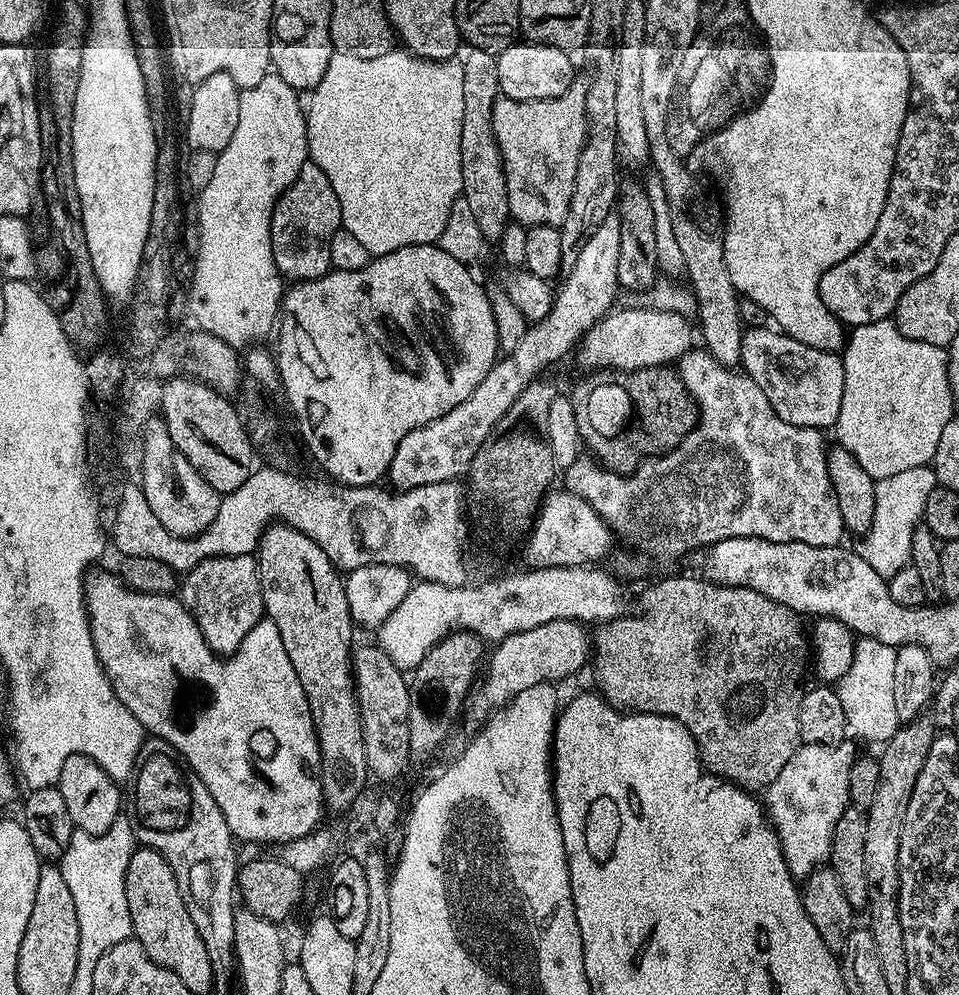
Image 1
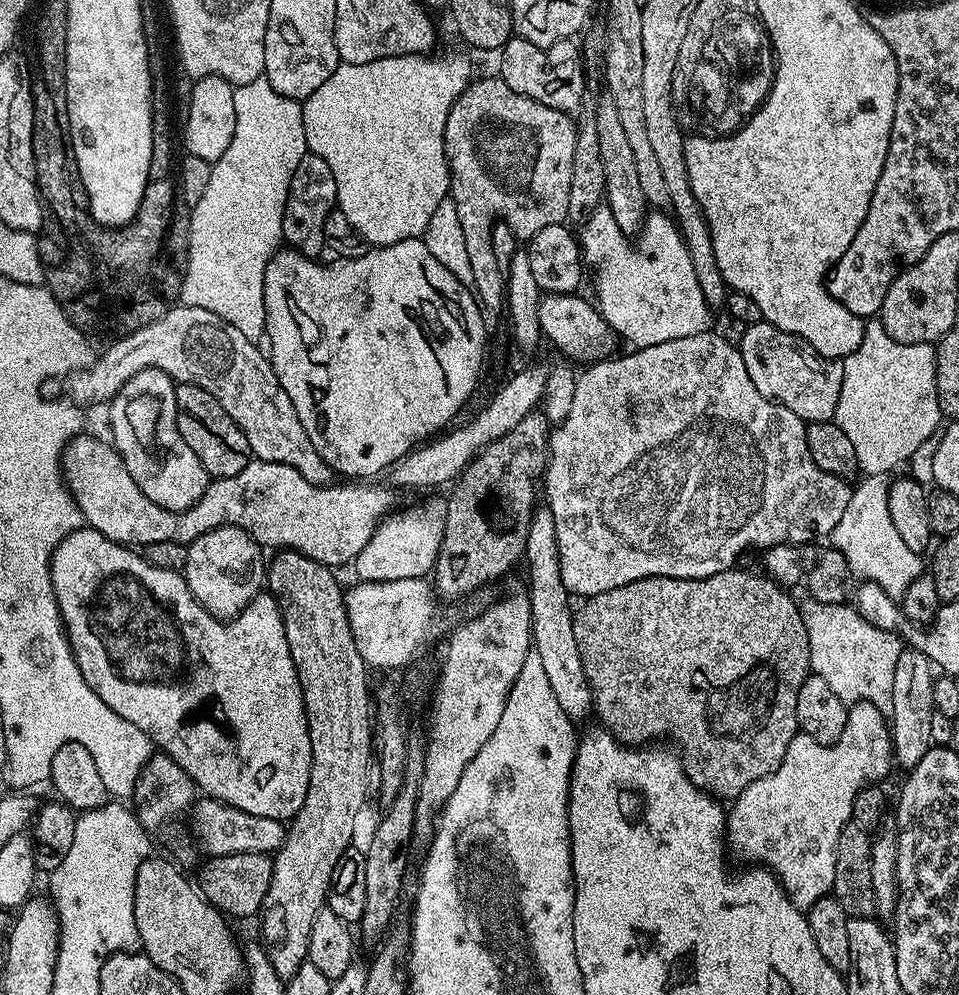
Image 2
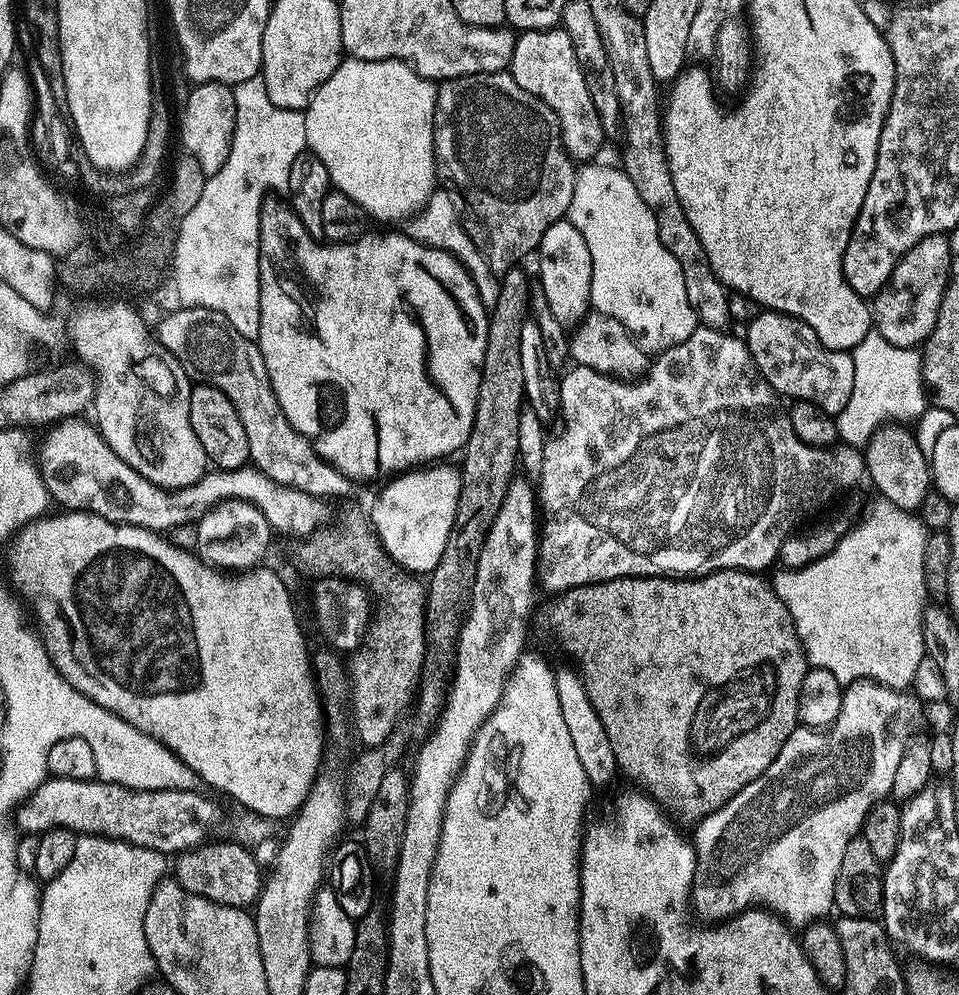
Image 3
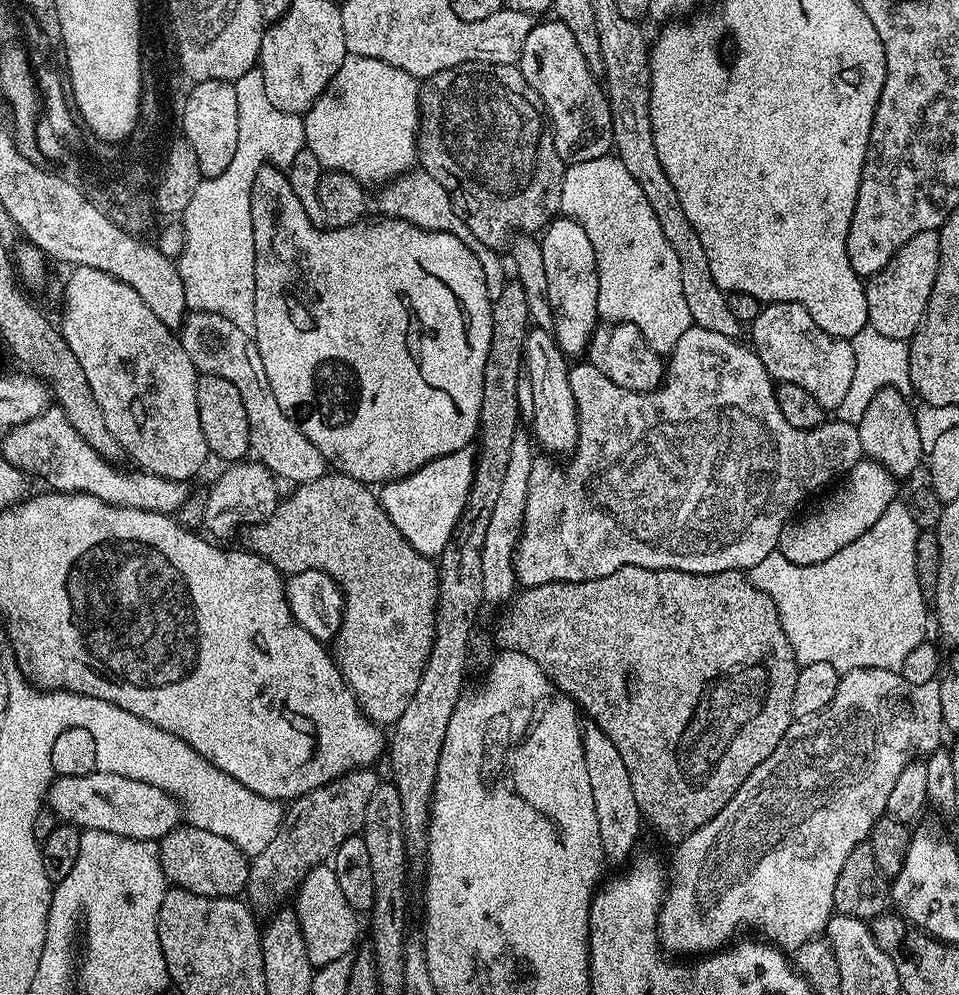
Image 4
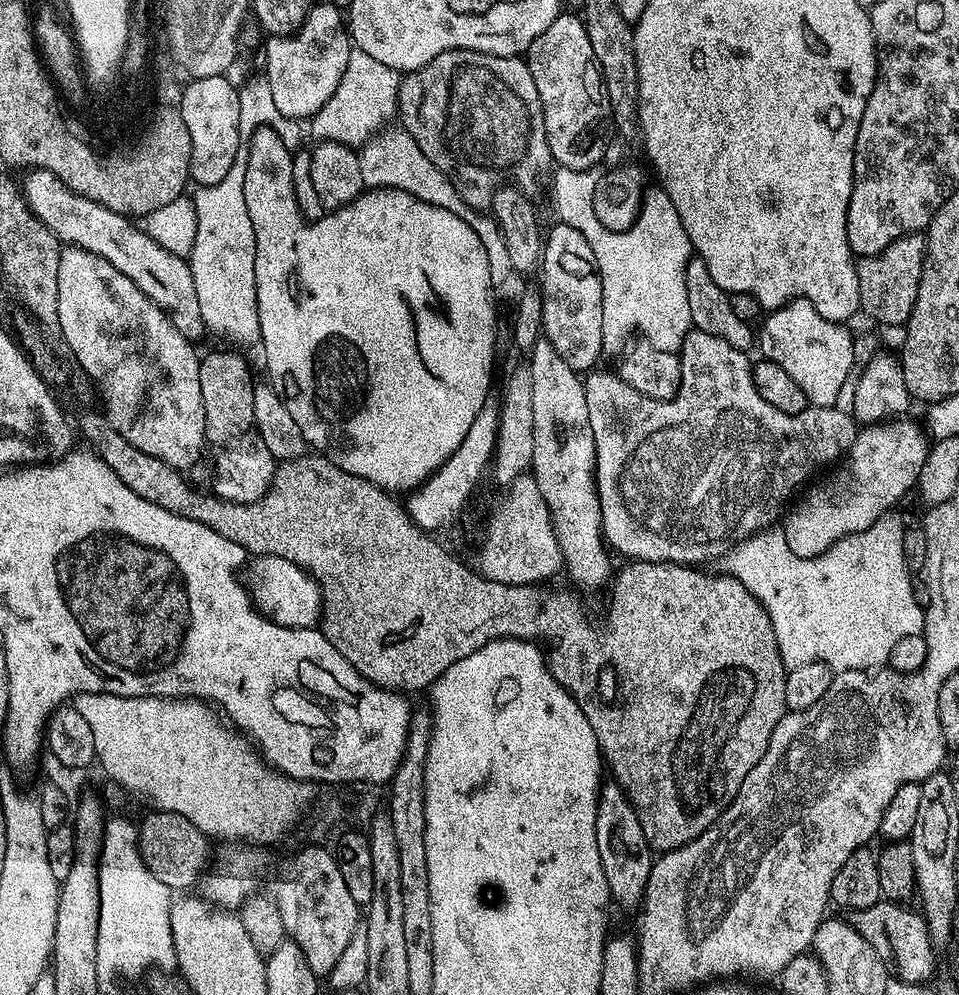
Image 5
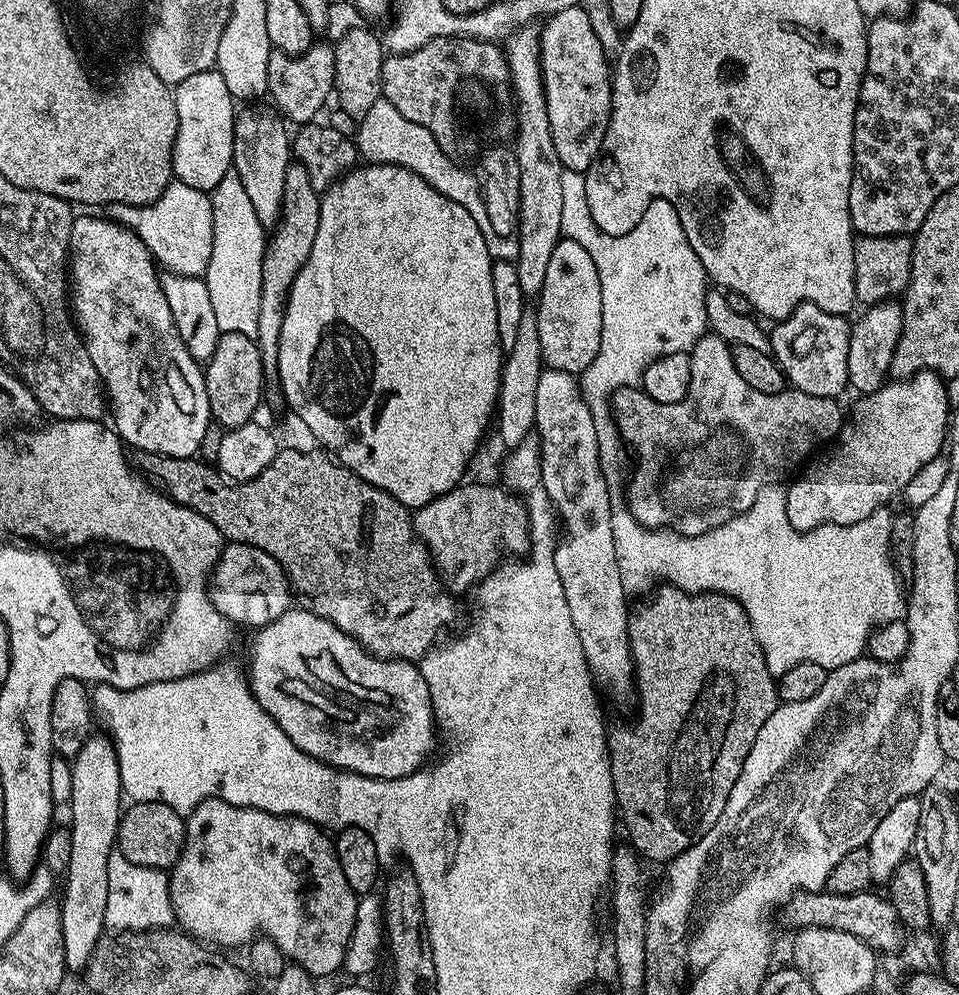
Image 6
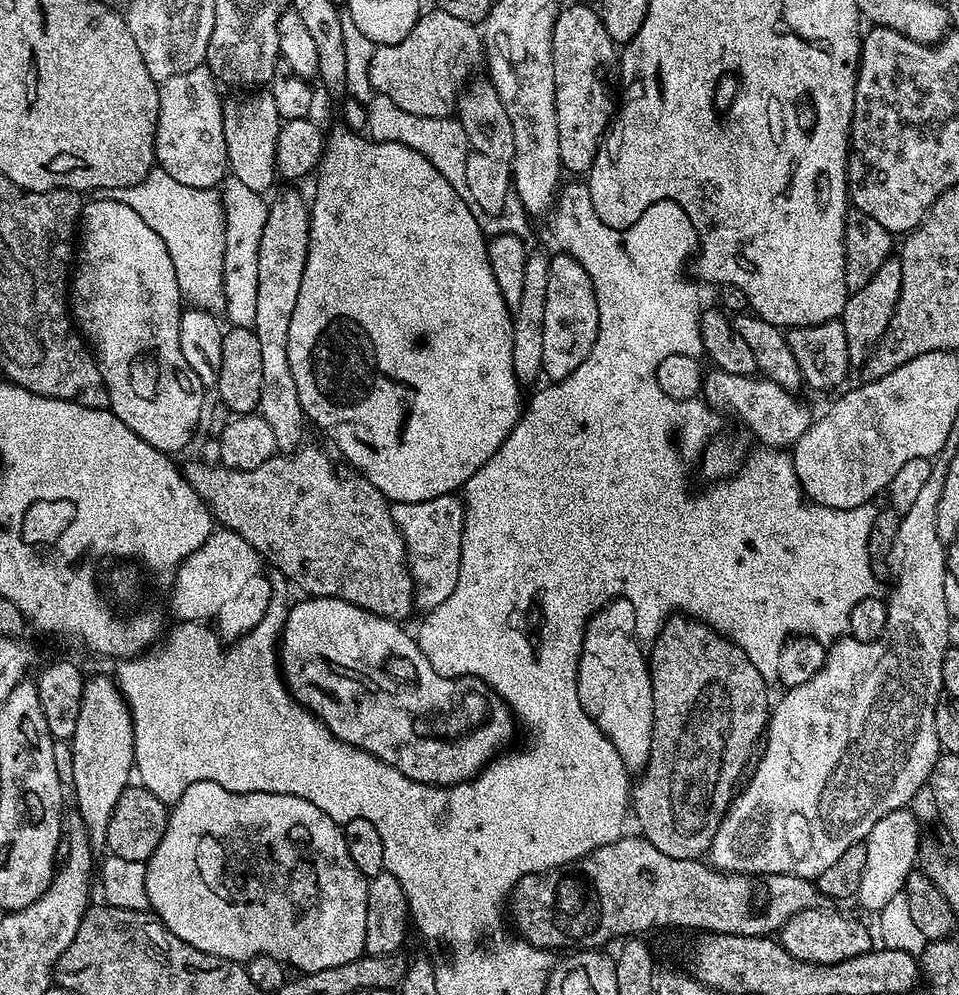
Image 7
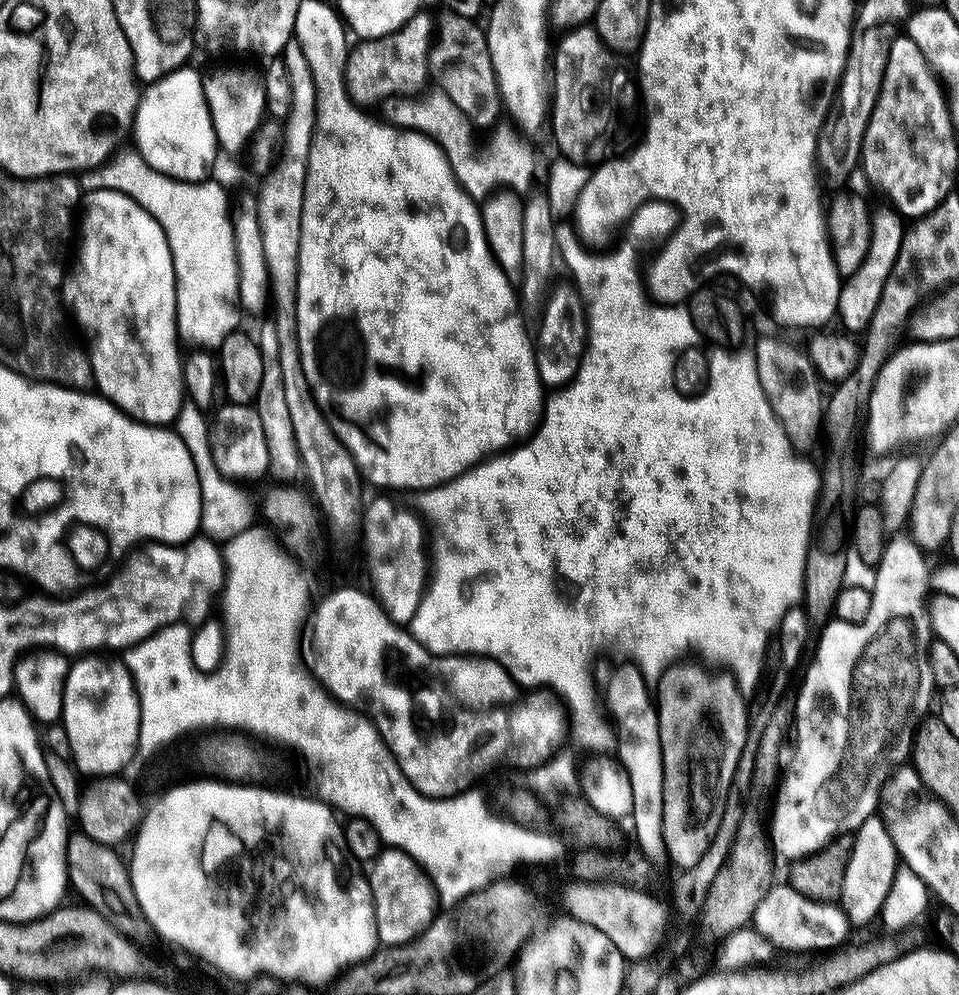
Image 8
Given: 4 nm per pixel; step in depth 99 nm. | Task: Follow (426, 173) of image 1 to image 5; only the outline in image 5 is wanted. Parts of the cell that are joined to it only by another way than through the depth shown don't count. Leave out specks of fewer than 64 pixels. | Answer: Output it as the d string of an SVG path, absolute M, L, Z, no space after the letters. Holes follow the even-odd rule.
M353 50L350 62L346 62L346 74L338 82L338 90L330 94L330 100L318 114L311 117L312 132L317 141L329 140L351 146L361 146L371 140L398 112L401 73L390 66L382 66L378 58ZM385 123L385 124L384 124ZM384 124L384 125L383 125Z

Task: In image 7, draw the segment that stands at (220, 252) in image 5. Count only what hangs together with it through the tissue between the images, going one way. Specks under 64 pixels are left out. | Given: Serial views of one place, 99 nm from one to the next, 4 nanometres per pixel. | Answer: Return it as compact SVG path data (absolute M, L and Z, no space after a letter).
M234 175L225 179L219 194L226 226L223 315L228 316L227 323L231 327L252 329L258 298L258 242L262 242L262 226L266 226L269 201L261 193L250 190L250 186L238 182Z

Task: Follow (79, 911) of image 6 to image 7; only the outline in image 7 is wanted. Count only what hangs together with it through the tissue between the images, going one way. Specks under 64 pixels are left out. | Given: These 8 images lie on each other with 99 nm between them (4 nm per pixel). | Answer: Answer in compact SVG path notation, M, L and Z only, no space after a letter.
M111 675L85 679L82 702L78 706L78 726L70 741L74 758L74 778L71 787L76 788L74 807L86 822L88 838L93 849L106 845L106 826L114 814L118 798L129 787L134 776L134 730L128 703L120 693L120 686Z

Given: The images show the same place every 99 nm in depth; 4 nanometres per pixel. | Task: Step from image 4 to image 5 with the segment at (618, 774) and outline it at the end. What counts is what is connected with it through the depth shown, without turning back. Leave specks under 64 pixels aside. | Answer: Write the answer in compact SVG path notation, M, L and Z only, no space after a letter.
M612 780L601 785L595 810L595 840L598 842L598 854L611 901L624 910L637 909L643 903L654 854L646 842L632 803L619 784Z

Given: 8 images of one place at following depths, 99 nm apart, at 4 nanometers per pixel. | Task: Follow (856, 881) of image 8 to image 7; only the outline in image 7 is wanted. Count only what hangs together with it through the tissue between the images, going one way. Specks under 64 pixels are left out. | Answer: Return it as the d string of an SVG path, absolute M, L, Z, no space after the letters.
M902 807L886 814L886 818L878 818L864 844L866 866L862 870L856 896L861 906L872 914L880 913L895 895L903 893L906 878L914 871L912 855L916 852L916 816L908 811L912 810Z

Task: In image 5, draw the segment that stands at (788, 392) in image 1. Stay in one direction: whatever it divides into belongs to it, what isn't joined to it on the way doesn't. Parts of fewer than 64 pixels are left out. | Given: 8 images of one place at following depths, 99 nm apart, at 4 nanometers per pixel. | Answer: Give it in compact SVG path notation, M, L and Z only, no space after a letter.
M801 298L789 300L780 308L771 309L763 317L760 326L759 355L782 366L782 370L786 370L786 374L790 374L790 378L798 382L811 407L833 407L838 398L838 390L842 390L842 386L849 383L853 375L852 363L858 357L858 344L855 339L852 341L849 325L839 320L822 318L822 314L818 314L811 302Z

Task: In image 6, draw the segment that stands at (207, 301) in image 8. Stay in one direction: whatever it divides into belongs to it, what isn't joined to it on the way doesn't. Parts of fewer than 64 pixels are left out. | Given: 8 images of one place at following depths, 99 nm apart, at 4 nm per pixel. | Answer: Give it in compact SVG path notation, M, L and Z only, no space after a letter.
M173 179L153 204L144 204L140 208L110 204L107 205L106 216L129 228L148 247L148 253L161 269L176 272L179 276L203 277L214 244L214 216L209 193L194 190L194 186L186 186Z

